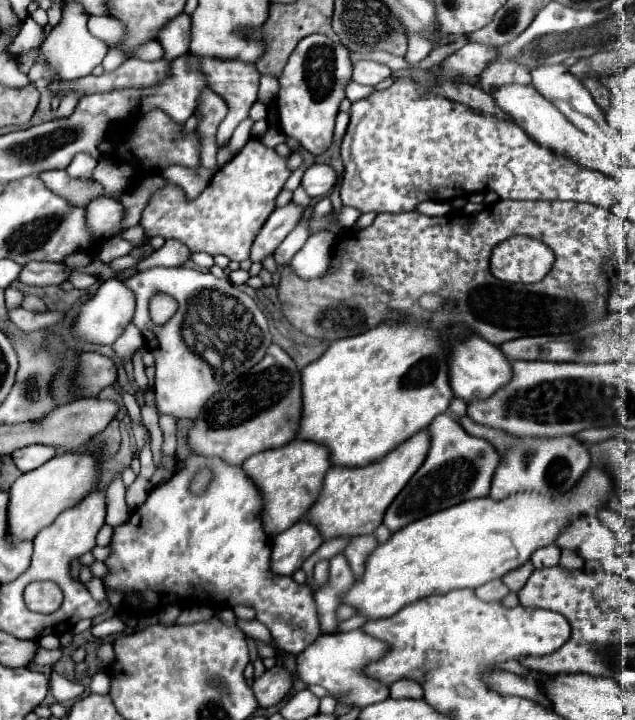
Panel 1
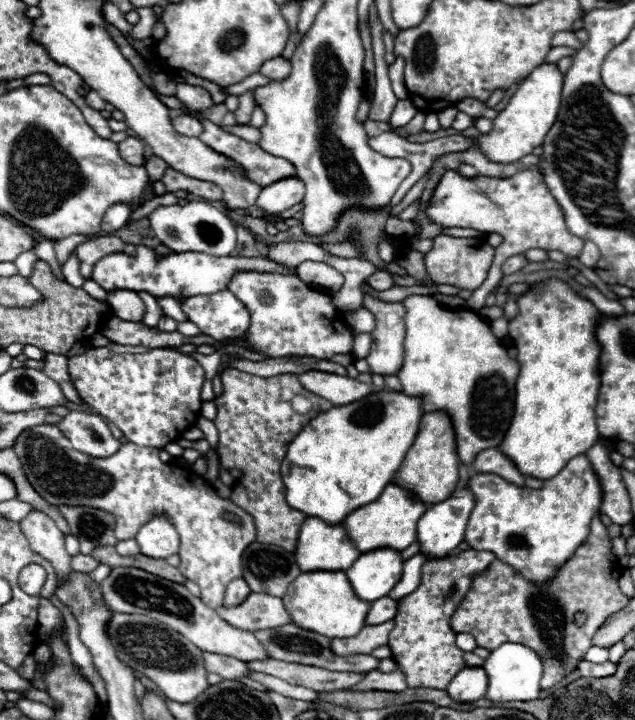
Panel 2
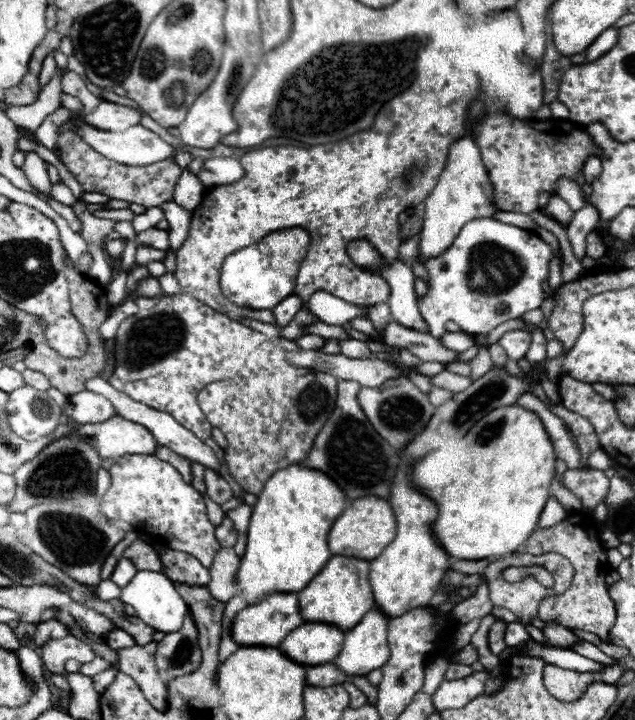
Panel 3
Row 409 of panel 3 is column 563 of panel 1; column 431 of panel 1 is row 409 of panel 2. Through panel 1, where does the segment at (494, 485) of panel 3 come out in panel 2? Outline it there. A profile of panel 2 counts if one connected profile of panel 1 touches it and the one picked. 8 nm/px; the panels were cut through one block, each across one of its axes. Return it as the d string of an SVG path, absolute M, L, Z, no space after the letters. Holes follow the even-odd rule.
M544 278L530 284L530 290L518 296L518 316L508 322L510 338L516 344L516 360L520 374L516 380L514 418L500 450L516 462L524 476L540 480L554 478L566 464L578 454L588 452L598 442L596 426L596 398L600 390L600 344L596 340L596 328L600 322L600 310L584 296L580 296L568 282L560 278Z

